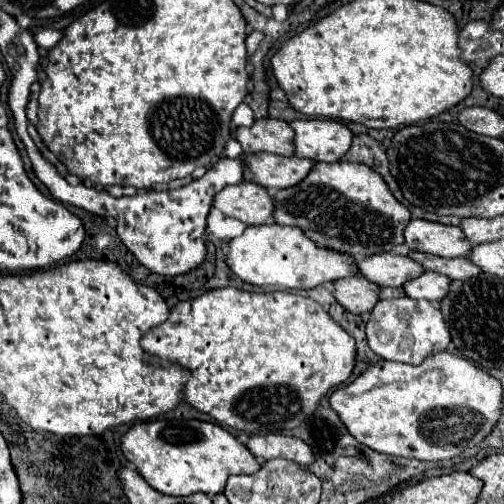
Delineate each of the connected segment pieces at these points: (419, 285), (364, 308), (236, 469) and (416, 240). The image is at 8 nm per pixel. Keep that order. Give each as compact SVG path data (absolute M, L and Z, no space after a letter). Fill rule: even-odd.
M425 271L417 279L411 279L403 285L405 295L411 299L427 299L427 301L441 301L449 293L449 283L451 279L435 273L435 271Z
M353 275L341 281L333 281L333 295L337 303L349 313L361 315L371 311L379 301L379 287L361 275Z
M155 419L137 423L121 437L121 451L143 479L165 495L217 495L223 493L229 475L259 471L259 461L229 431L217 423L197 419Z
M411 219L405 227L405 243L413 251L423 251L439 257L465 257L471 251L469 239L453 225Z

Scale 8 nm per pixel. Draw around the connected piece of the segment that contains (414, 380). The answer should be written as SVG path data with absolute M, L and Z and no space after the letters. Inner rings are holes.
M435 353L433 357L425 357L423 365L407 365L407 363L399 363L399 361L385 361L385 359L379 359L377 363L371 363L357 379L353 379L351 383L335 389L329 397L329 405L331 409L341 417L341 421L345 423L345 427L349 429L349 433L361 441L363 445L379 451L379 453L385 453L385 455L397 455L397 457L407 457L407 459L419 459L419 461L441 461L441 459L451 459L451 457L457 457L461 455L467 447L475 447L479 445L493 429L493 425L497 423L499 419L499 413L501 413L501 399L503 399L503 387L501 383L487 375L485 371L477 369L473 363L469 363L467 359L463 357L457 357L453 353Z

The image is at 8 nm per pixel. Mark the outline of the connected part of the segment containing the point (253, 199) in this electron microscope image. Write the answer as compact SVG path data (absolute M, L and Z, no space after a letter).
M237 183L215 193L213 207L217 207L223 215L235 217L245 225L261 225L269 223L273 215L273 197L257 183Z

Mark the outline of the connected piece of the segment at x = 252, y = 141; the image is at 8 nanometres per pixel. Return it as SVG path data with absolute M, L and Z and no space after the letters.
M257 119L251 127L237 127L235 139L241 143L245 153L275 153L275 155L293 155L293 129L279 119Z

